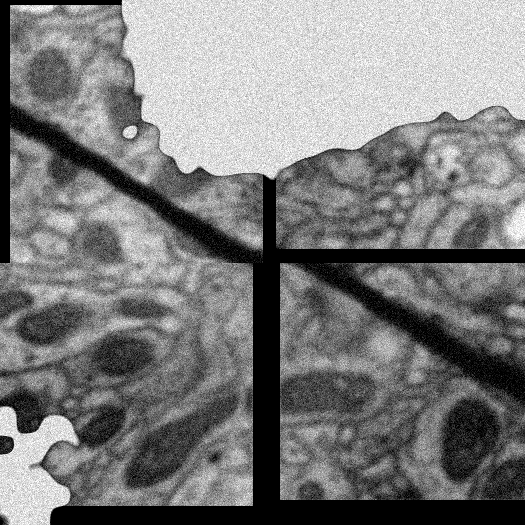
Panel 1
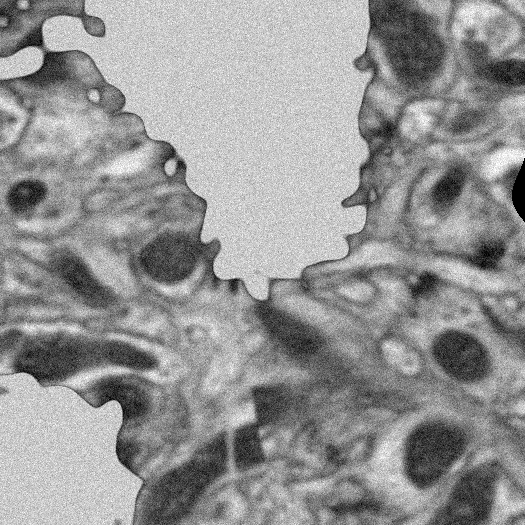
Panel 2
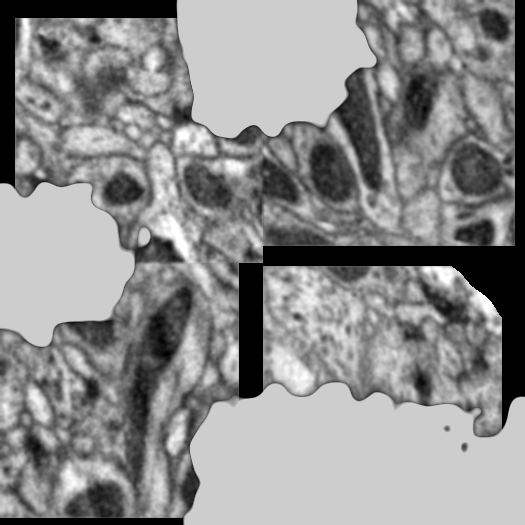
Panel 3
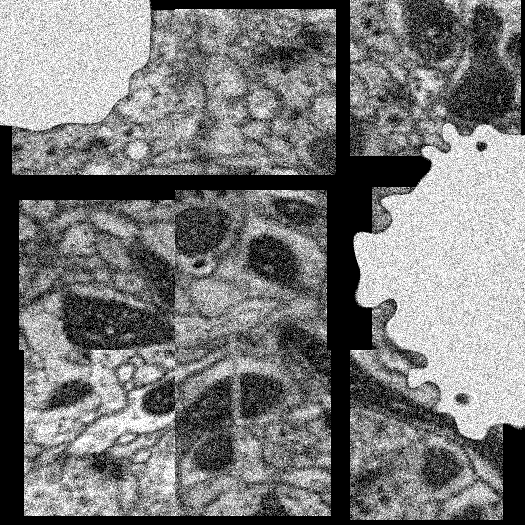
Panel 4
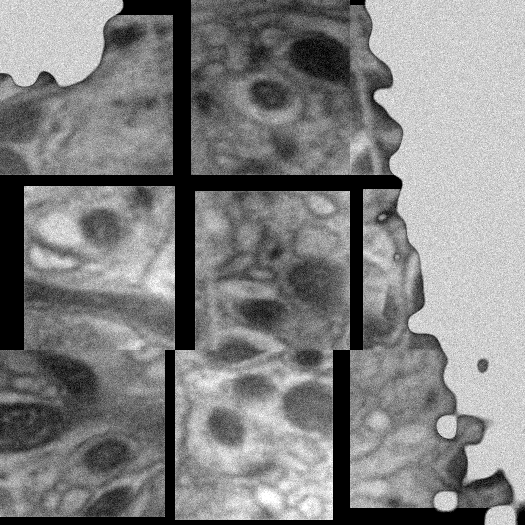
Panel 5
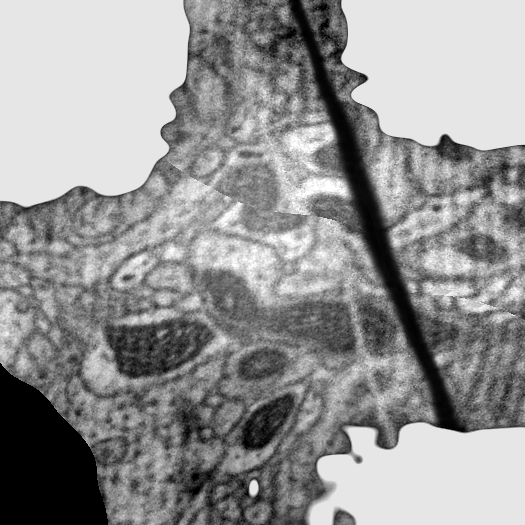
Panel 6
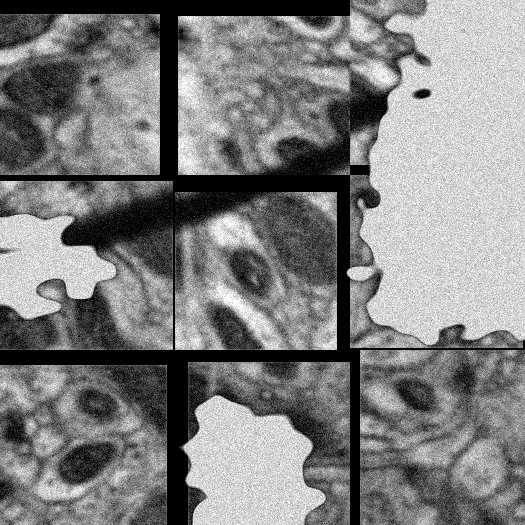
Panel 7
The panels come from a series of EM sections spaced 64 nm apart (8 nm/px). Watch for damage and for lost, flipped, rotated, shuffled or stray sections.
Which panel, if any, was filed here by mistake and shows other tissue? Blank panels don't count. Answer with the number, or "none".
none

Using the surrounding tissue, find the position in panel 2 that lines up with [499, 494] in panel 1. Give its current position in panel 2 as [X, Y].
[473, 493]

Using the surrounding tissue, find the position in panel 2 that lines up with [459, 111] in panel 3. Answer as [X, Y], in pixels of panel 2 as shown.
[107, 253]

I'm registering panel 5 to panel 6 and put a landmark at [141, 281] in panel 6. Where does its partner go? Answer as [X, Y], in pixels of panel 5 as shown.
[0, 361]

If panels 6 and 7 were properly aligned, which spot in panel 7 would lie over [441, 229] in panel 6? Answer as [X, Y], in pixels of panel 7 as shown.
[394, 363]

